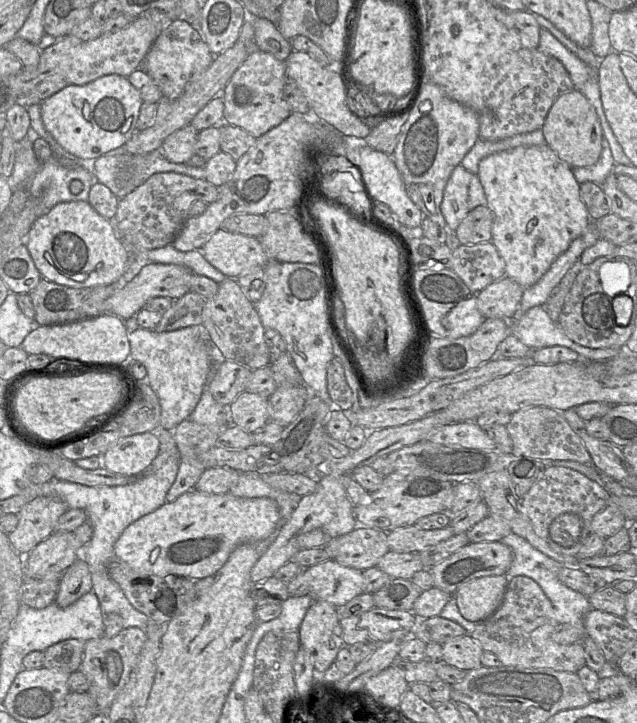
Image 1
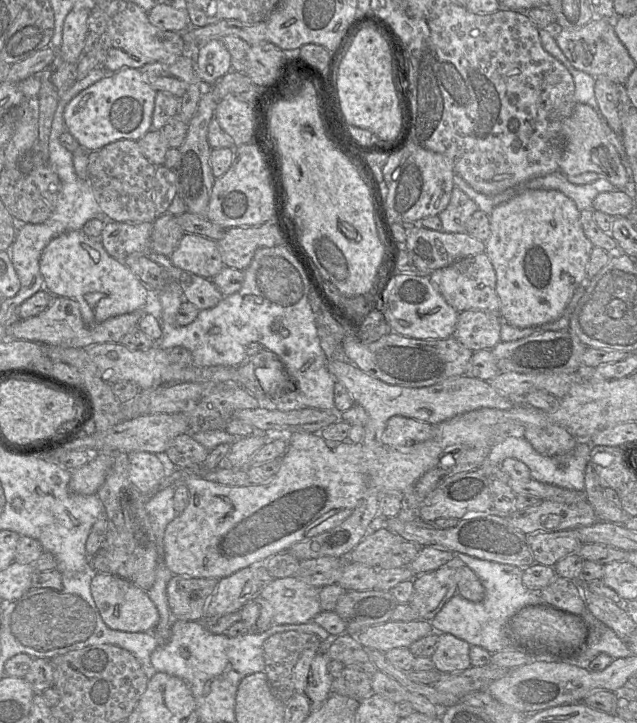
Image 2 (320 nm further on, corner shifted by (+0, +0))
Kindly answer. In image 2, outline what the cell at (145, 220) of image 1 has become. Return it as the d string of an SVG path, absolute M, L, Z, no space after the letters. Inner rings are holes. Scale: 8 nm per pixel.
M109 220L101 232L100 241L108 254L124 260L133 253L146 253L150 250L153 223L126 223Z

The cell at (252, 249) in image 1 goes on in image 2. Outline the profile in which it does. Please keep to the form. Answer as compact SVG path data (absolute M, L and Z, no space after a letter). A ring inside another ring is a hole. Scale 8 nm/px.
M185 233L170 255L175 267L212 279L225 267L218 242L198 234Z

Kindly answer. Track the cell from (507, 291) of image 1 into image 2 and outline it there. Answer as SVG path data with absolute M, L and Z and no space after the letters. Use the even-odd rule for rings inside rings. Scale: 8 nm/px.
M482 310L460 312L455 326L454 337L472 352L491 350L500 340L503 320L499 314Z

